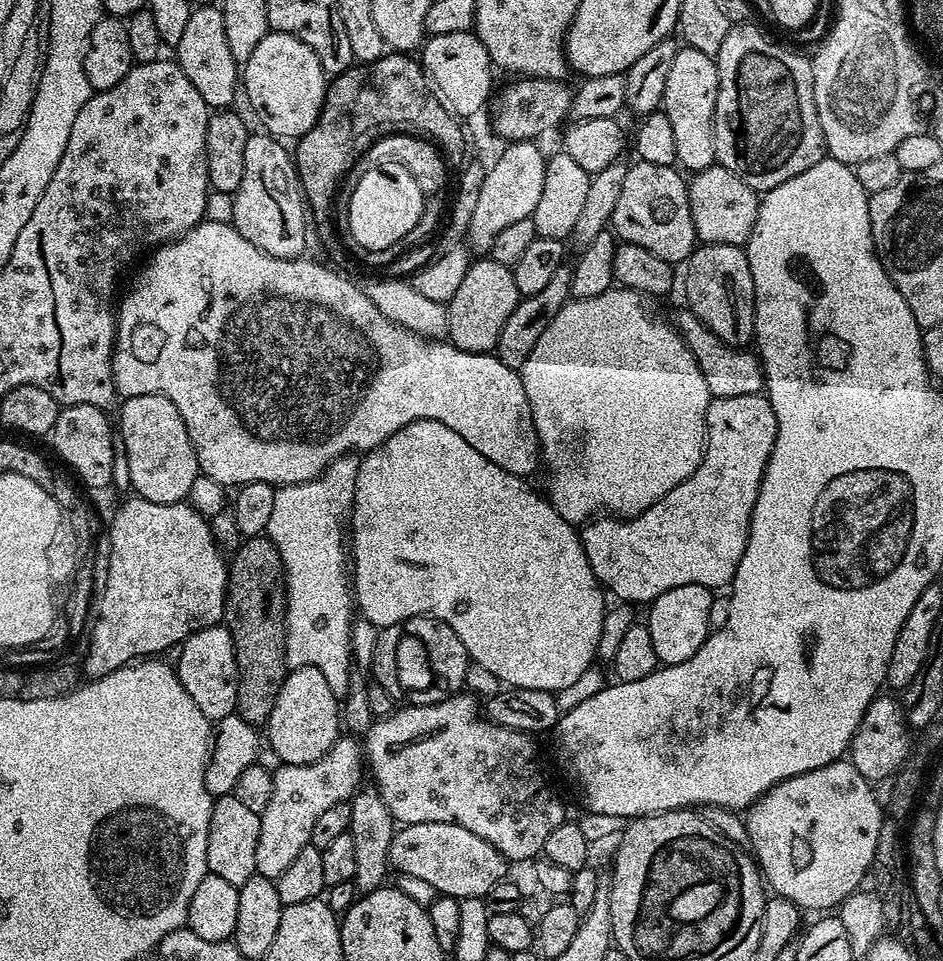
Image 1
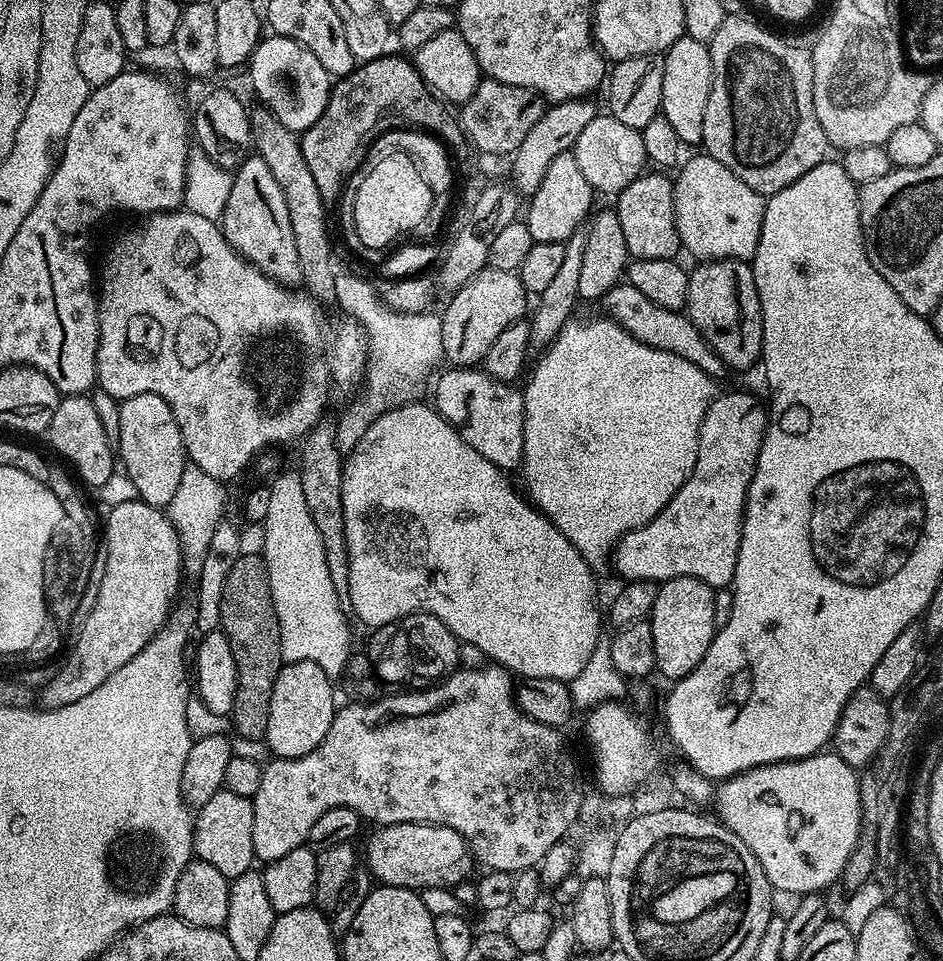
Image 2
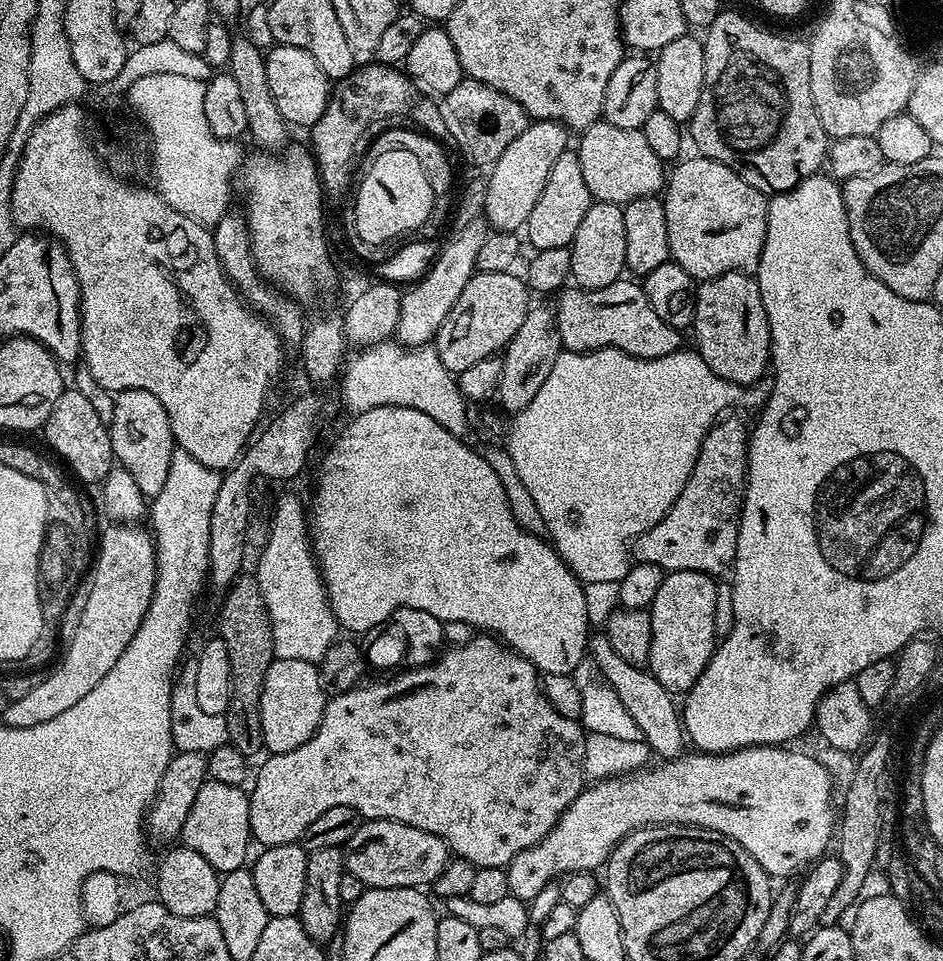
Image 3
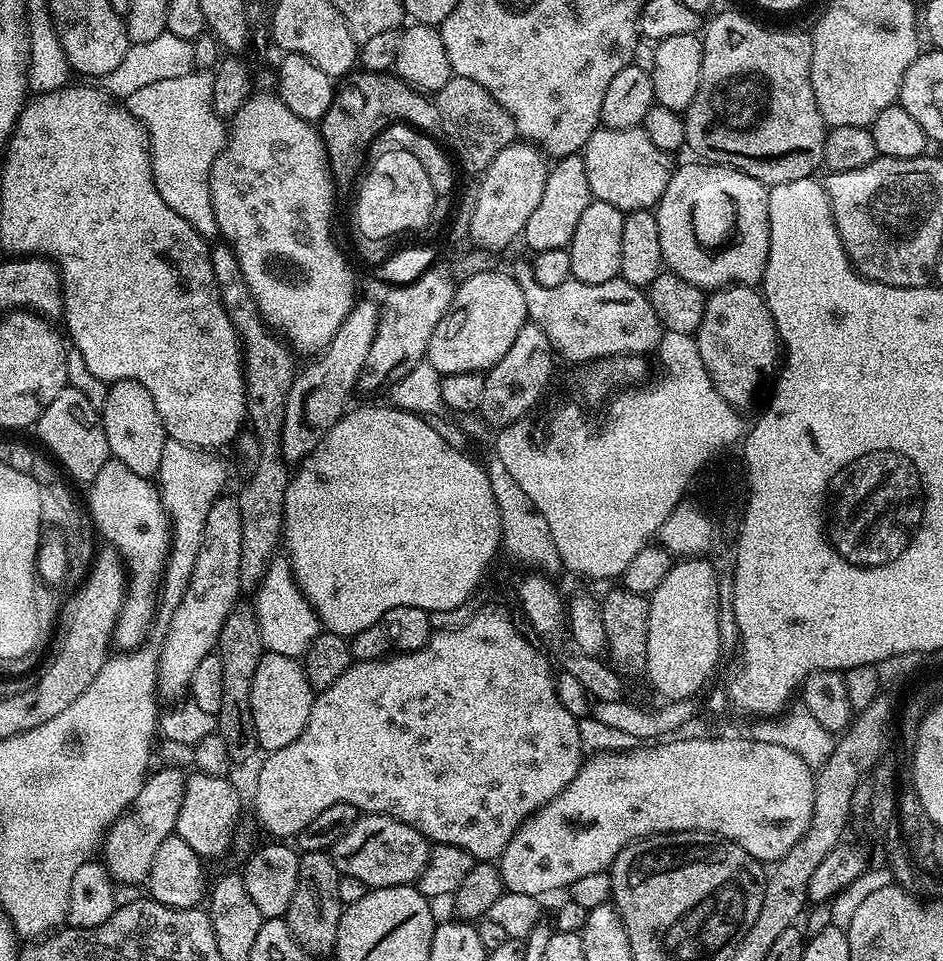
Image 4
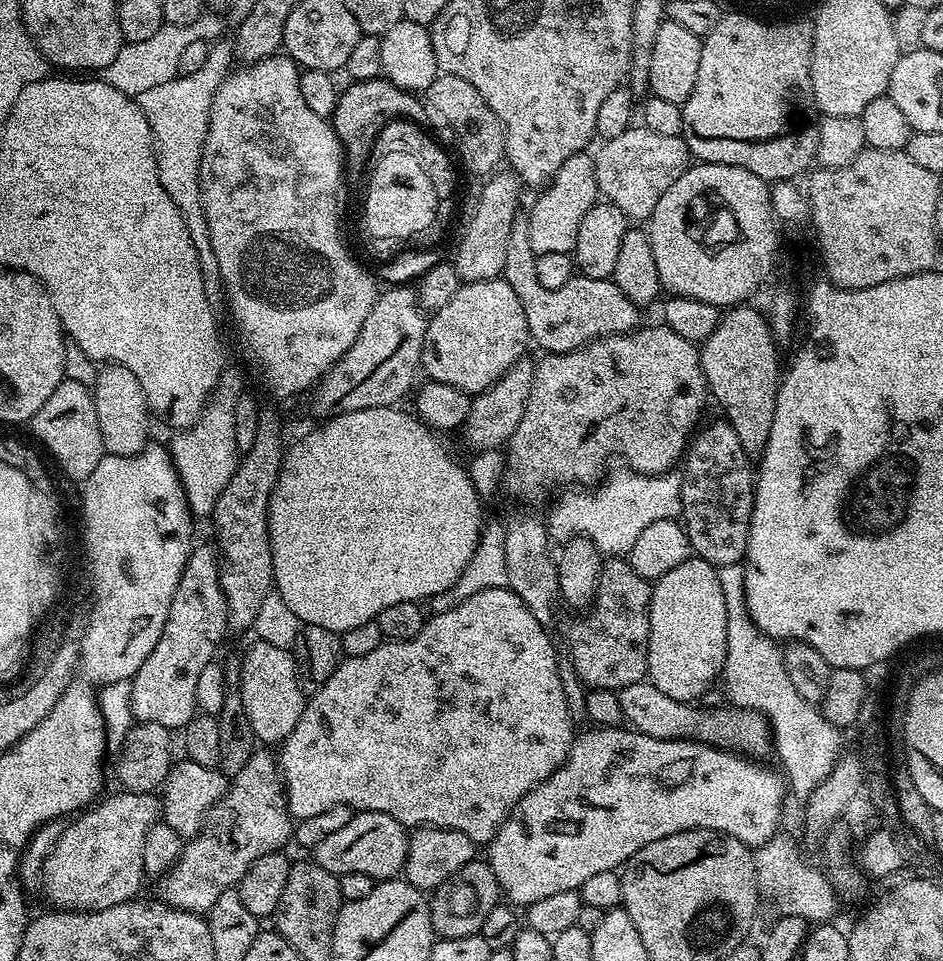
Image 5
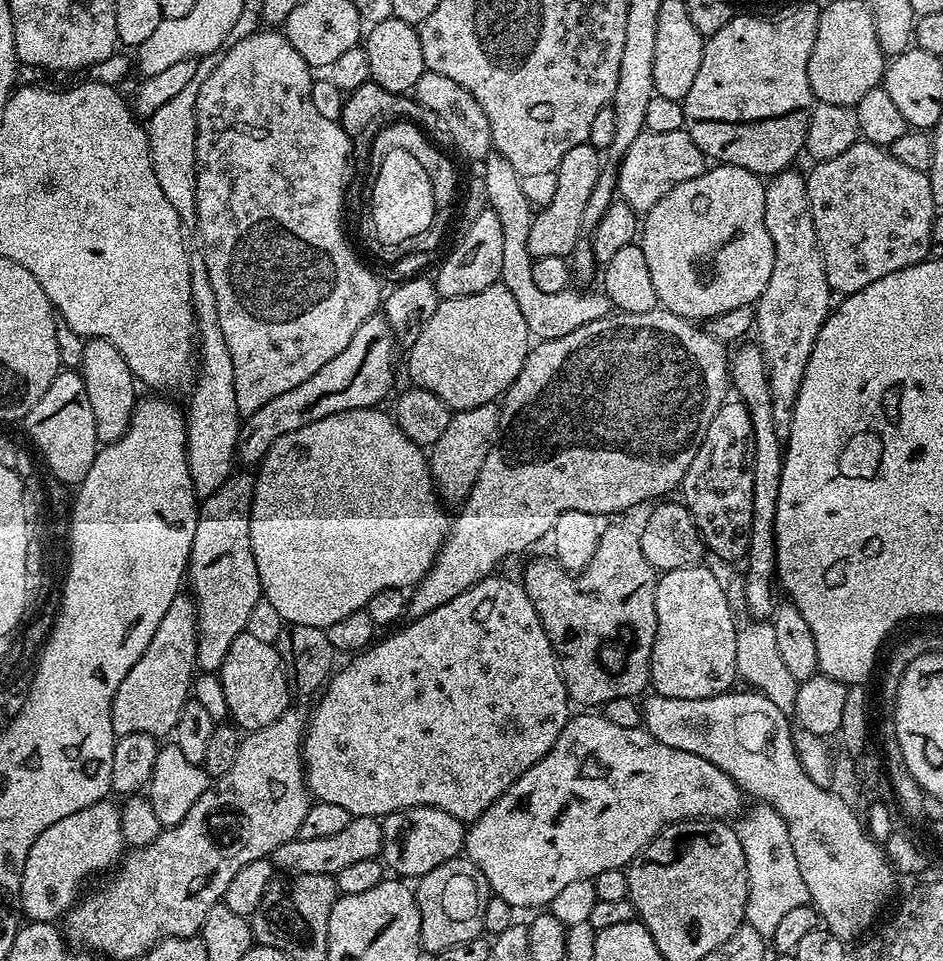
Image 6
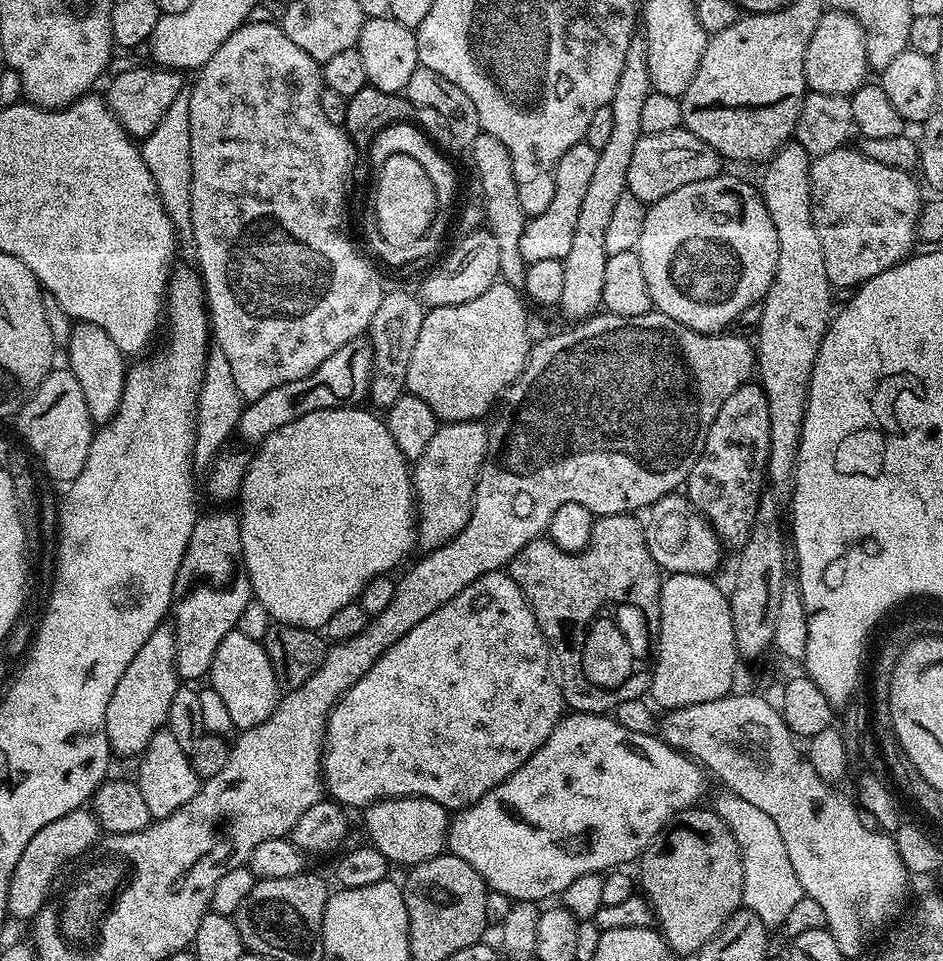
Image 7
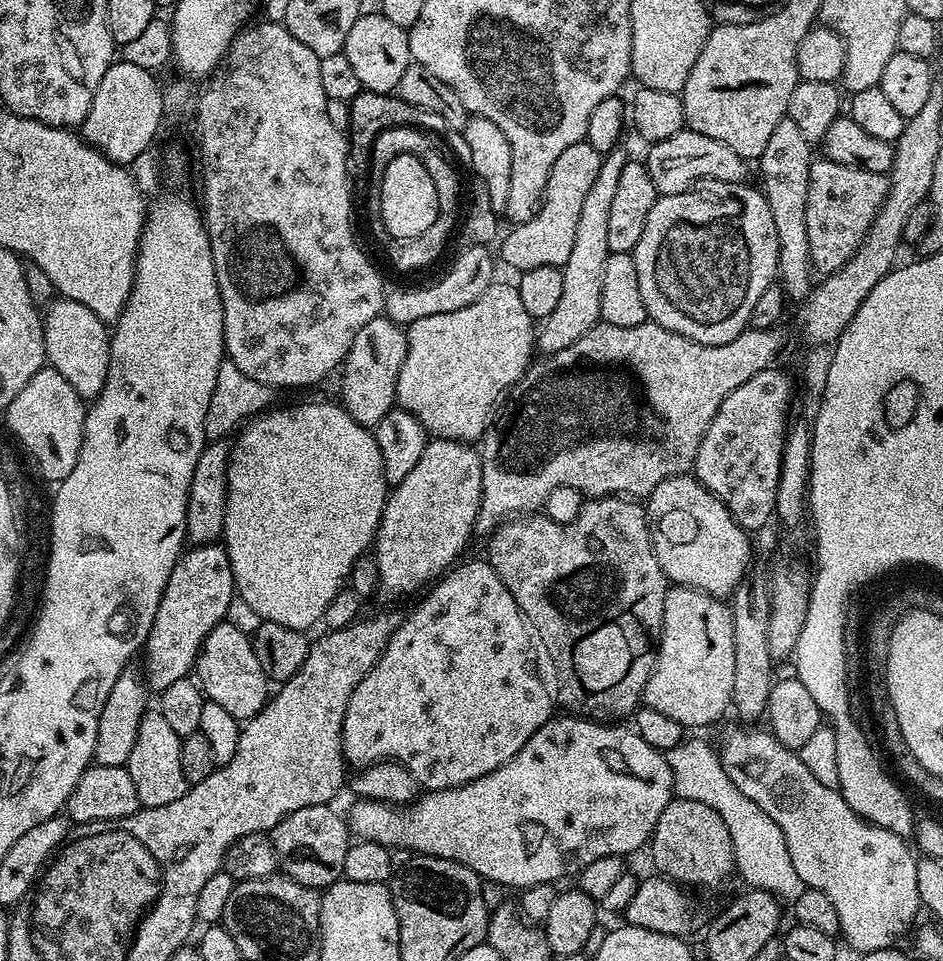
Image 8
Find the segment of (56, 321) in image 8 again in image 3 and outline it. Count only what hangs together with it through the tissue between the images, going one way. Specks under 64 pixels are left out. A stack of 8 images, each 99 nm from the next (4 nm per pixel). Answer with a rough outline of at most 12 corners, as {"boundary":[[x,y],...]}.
{"boundary":[[150,390],[115,393],[115,463],[145,498],[166,483],[178,447]]}

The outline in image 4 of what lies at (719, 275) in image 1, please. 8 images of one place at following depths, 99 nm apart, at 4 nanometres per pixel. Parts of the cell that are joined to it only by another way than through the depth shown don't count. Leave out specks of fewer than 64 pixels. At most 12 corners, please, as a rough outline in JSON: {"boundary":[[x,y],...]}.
{"boundary":[[755,287],[713,291],[694,335],[737,410],[777,371],[776,323]]}

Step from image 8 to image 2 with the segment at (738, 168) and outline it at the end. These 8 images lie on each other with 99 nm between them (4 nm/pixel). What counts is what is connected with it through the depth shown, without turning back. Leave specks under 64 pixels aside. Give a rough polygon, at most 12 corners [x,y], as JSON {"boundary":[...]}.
{"boundary":[[598,114],[571,152],[597,193],[646,168],[639,128]]}

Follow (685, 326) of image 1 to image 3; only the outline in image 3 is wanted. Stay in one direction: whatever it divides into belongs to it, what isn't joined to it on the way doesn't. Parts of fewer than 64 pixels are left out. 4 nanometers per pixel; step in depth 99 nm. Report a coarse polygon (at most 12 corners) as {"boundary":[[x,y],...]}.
{"boundary":[[568,286],[555,297],[569,352],[621,348],[653,360],[681,351],[681,329],[643,287]]}

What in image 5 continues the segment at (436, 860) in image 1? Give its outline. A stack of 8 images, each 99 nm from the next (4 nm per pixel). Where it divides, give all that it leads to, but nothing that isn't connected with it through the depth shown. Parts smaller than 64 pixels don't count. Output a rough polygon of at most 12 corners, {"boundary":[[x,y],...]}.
{"boundary":[[357,811],[310,856],[335,876],[403,873],[404,825]]}

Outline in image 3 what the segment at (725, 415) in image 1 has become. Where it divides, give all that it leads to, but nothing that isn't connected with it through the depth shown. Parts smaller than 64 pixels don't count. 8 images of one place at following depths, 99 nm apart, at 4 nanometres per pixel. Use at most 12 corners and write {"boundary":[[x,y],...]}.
{"boundary":[[717,419],[634,545],[665,573],[736,559],[749,429]]}

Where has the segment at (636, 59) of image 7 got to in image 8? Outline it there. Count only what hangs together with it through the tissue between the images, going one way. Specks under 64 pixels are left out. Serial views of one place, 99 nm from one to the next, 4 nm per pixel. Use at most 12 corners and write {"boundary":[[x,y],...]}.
{"boundary":[[601,159],[562,265],[562,299],[538,328],[541,353],[601,323],[606,229],[630,159]]}

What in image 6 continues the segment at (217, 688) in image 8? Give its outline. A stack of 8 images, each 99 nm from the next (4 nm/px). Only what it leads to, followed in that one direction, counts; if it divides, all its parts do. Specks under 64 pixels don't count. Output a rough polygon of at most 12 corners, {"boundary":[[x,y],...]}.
{"boundary":[[245,630],[219,670],[231,723],[245,733],[290,707],[275,644]]}

